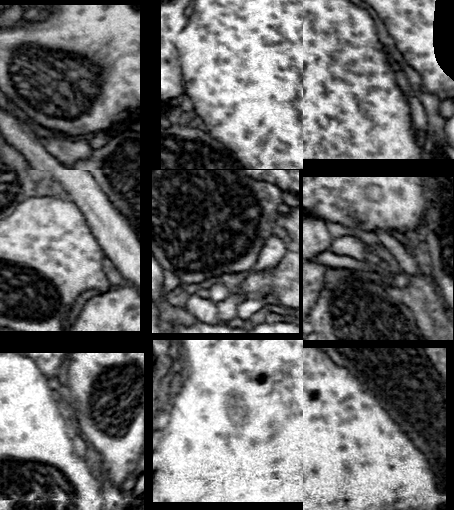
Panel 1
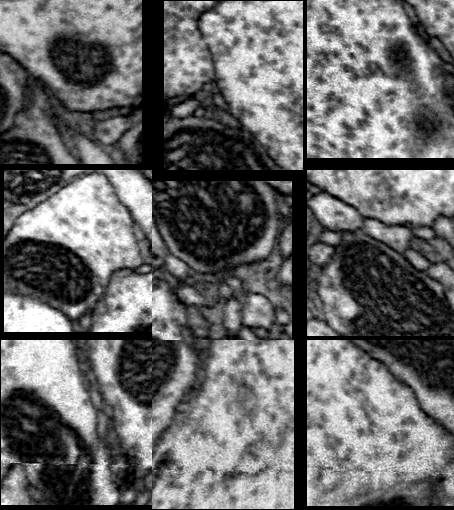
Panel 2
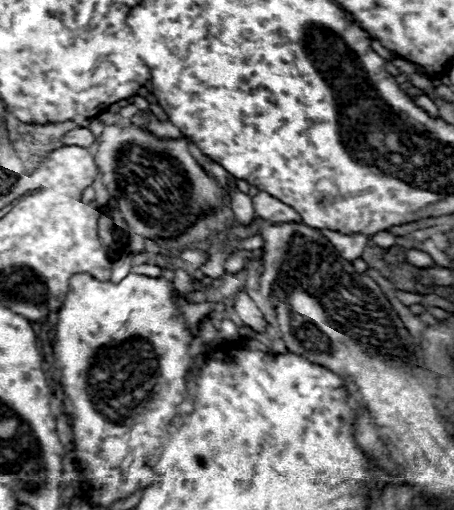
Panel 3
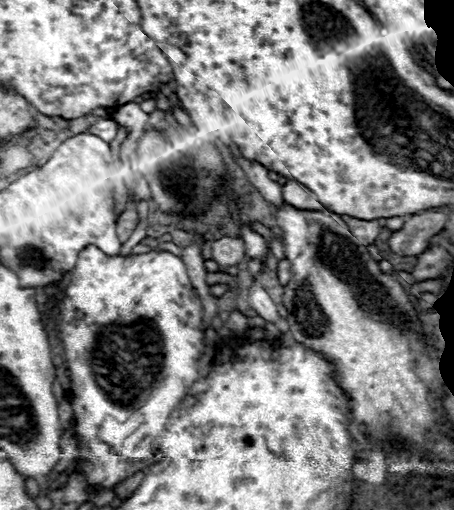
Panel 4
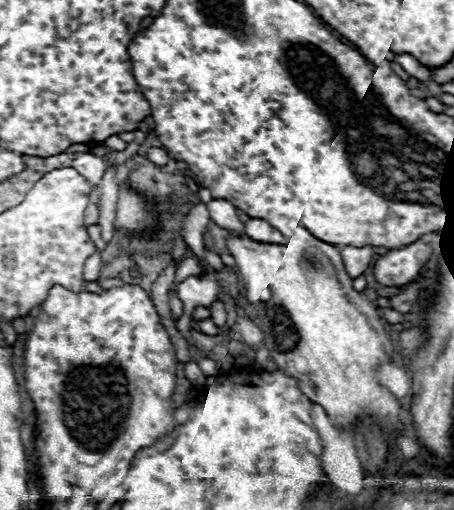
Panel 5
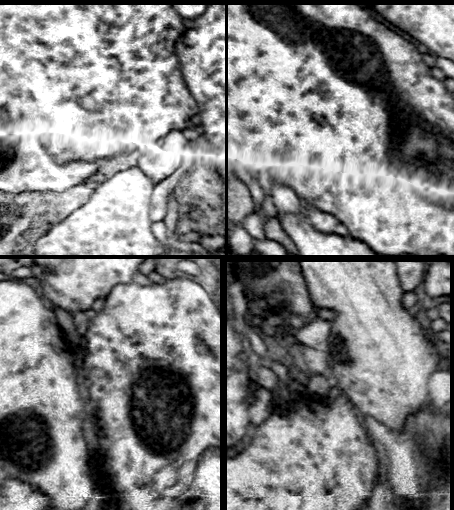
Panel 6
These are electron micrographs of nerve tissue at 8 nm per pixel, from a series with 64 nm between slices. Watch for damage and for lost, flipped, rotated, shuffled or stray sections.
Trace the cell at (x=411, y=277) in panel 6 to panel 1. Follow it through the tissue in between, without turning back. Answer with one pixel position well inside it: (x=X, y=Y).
(x=353, y=247)

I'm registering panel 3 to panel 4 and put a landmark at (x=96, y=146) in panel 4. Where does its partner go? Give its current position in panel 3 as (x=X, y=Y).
(x=77, y=154)

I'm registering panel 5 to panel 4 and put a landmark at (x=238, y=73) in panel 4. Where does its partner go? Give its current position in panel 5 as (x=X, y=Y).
(x=229, y=119)

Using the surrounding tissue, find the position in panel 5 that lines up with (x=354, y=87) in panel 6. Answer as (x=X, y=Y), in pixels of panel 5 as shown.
(x=306, y=97)

